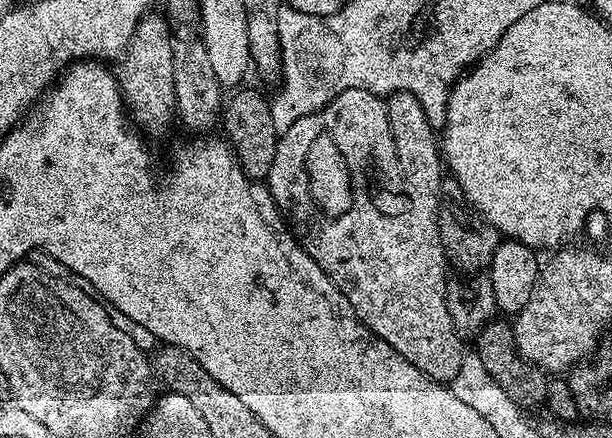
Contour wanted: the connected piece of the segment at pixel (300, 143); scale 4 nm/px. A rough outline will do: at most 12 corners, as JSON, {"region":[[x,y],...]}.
{"region":[[346,90],[265,185],[303,251],[449,384],[436,131]]}

